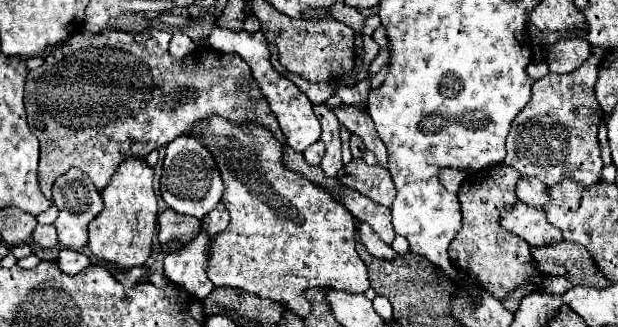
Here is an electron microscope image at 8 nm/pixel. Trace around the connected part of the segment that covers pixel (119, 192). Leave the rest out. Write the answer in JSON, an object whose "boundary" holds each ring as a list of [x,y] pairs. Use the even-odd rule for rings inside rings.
{"boundary":[[[127,159],[119,165],[109,185],[103,189],[105,209],[89,223],[89,249],[95,257],[115,263],[121,269],[141,267],[151,255],[157,229],[157,197],[153,193],[153,167],[143,159]]]}

